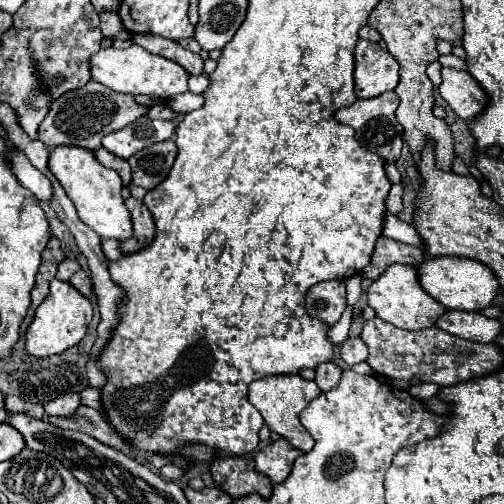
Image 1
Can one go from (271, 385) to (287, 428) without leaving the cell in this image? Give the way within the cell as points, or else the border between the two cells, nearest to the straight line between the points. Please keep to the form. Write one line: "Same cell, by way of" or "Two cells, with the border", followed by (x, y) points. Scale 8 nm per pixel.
Same cell, by way of (271, 409), (283, 428)

